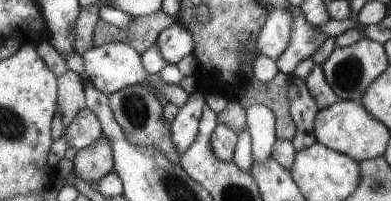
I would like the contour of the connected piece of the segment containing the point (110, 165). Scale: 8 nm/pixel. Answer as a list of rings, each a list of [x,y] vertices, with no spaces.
[[[103,133],[89,147],[80,149],[73,162],[73,171],[89,184],[99,182],[104,175],[115,170],[112,147]]]

